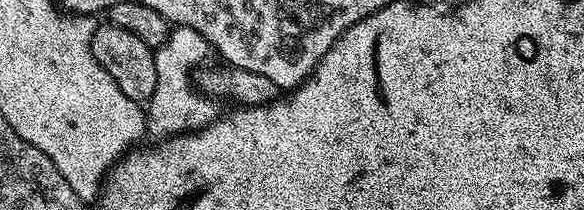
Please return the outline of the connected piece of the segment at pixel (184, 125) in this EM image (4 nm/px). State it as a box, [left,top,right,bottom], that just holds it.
[146,25,217,139]

